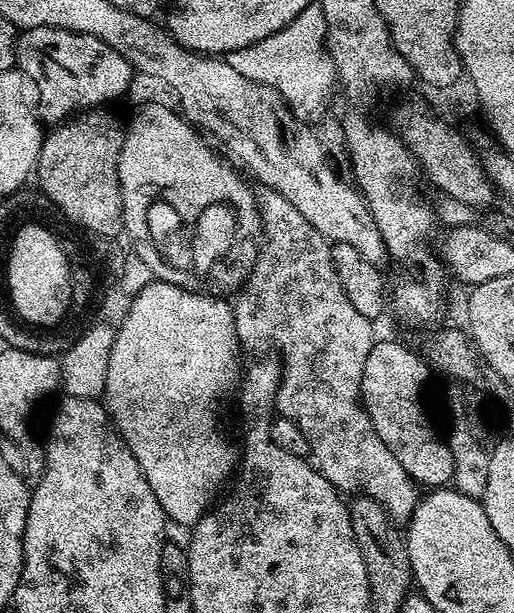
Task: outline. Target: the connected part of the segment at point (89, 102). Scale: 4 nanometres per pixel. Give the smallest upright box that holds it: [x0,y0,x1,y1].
[16,28,132,122]

